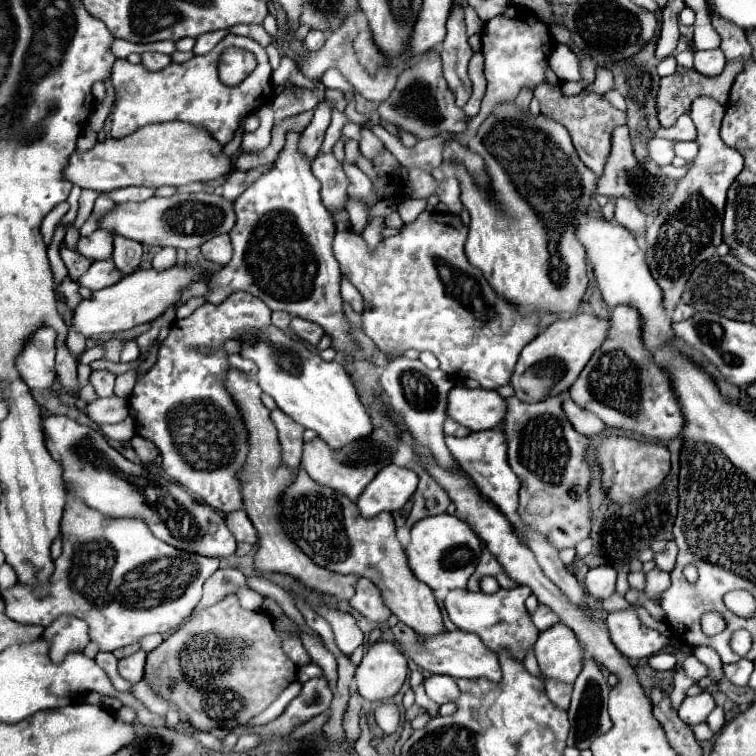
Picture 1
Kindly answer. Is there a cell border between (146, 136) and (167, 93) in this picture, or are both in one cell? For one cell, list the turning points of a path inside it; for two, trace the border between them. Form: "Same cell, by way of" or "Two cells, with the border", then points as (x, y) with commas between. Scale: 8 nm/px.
Two cells, with the border (110, 136), (114, 138), (126, 137), (145, 125), (182, 121), (183, 123), (189, 123), (189, 125), (204, 129), (213, 139), (216, 139), (224, 146)

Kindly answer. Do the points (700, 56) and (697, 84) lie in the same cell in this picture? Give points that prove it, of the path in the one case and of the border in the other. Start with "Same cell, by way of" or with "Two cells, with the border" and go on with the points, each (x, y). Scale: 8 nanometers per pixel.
Two cells, with the border (694, 69), (695, 71), (698, 71), (699, 73), (706, 75), (707, 77), (716, 77), (723, 72), (726, 62), (728, 60)

